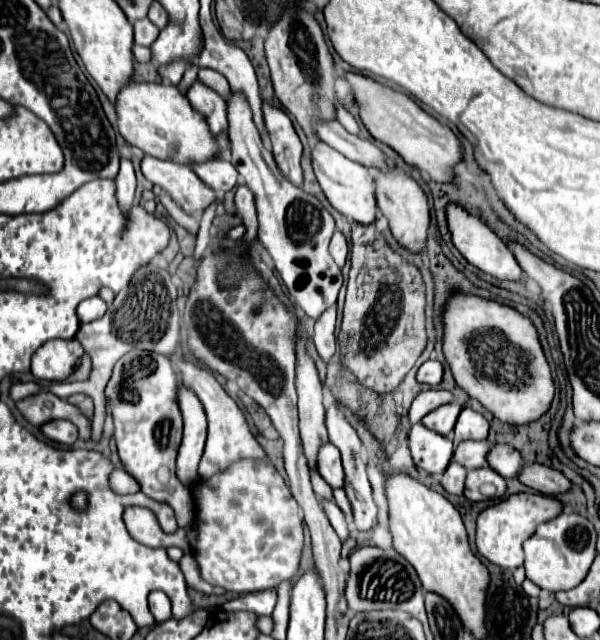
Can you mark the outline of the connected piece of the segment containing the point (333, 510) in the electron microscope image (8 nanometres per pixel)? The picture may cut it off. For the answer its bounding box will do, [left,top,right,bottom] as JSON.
[321,500,349,541]

